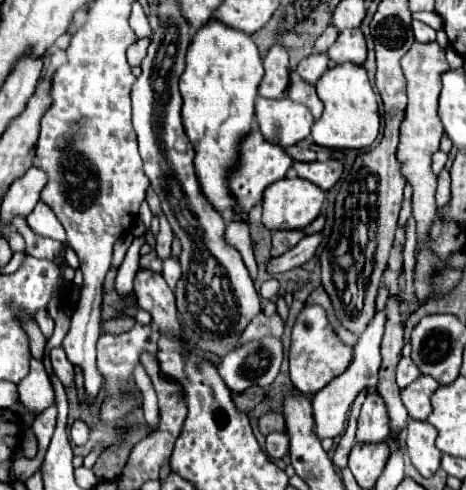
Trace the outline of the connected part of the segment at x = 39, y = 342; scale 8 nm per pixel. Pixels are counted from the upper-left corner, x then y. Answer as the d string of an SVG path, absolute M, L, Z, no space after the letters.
M27 321L27 329L29 329L29 337L31 337L31 355L33 355L35 359L43 361L43 351L45 351L47 341L45 341L43 333L39 331L39 327L37 327L35 323Z

